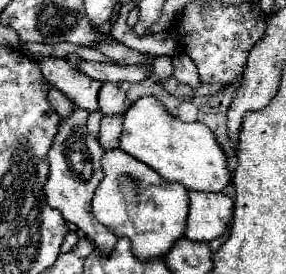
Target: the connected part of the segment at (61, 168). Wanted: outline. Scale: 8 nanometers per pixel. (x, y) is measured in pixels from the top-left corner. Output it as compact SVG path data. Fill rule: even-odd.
M75 109L75 113L71 115L71 119L67 121L61 121L61 127L59 127L59 133L55 137L55 143L49 151L49 179L45 183L45 195L47 195L47 203L61 211L63 219L69 221L69 223L75 223L87 239L91 239L91 243L95 245L95 249L99 253L107 253L115 247L117 243L117 237L107 229L103 227L93 211L91 211L91 199L93 199L93 193L97 189L97 185L101 183L103 179L103 169L101 169L101 155L103 155L103 147L99 145L99 141L95 137L89 137L87 135L87 129L85 129L85 121L87 121L89 113L83 111L83 109ZM85 163L91 163L93 165L93 177L89 181L83 181L81 179L81 171L85 167Z

